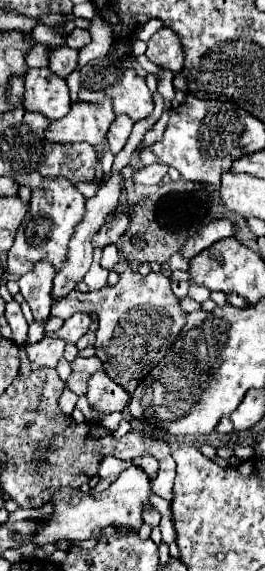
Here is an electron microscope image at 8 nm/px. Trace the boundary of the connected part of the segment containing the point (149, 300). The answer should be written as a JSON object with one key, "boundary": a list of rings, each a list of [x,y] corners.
{"boundary":[[[130,268],[124,274],[120,274],[118,284],[112,288],[102,288],[98,292],[86,292],[86,294],[72,290],[66,298],[56,300],[52,304],[52,316],[60,316],[63,320],[77,312],[96,314],[96,318],[98,318],[98,330],[96,330],[96,342],[94,342],[96,356],[102,360],[104,374],[110,380],[114,380],[118,386],[122,386],[128,394],[132,394],[136,390],[138,382],[154,368],[154,364],[158,364],[164,358],[164,354],[174,344],[178,332],[186,324],[186,316],[188,316],[180,308],[178,298],[172,294],[170,280],[162,272],[150,272],[148,276],[140,276],[138,272],[134,272]]]}

